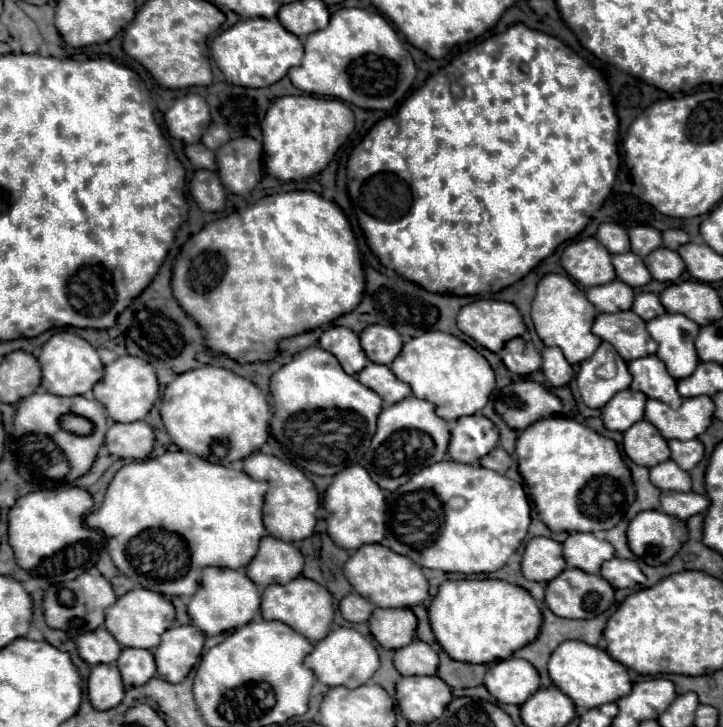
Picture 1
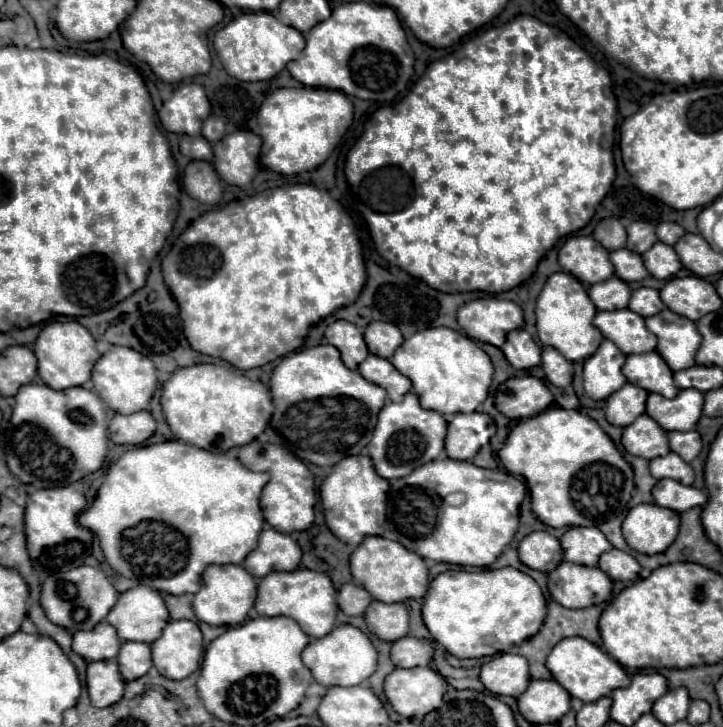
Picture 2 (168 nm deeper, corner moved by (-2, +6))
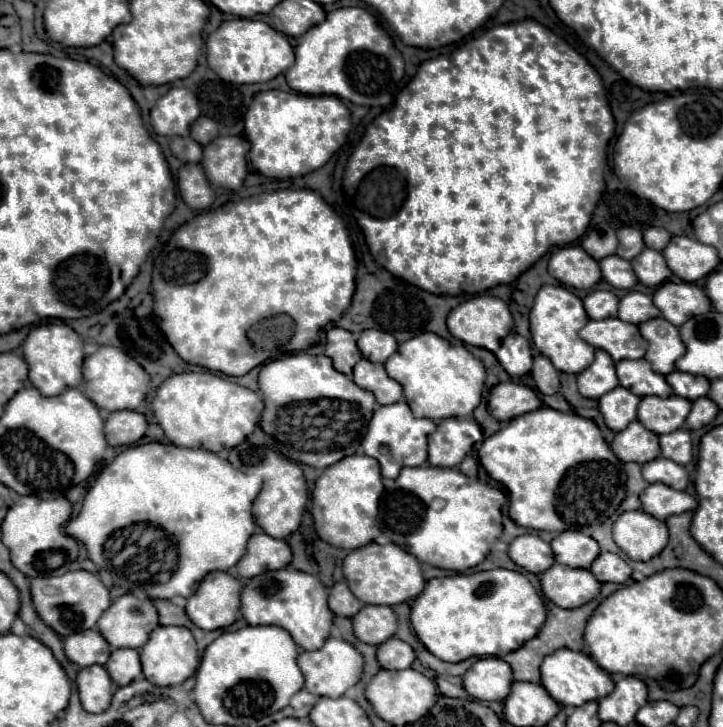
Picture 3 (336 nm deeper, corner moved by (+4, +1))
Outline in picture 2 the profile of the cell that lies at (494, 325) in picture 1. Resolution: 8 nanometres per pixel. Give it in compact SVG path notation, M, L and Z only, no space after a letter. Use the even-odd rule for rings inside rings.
M484 296L460 306L458 324L472 340L500 348L510 330L524 326L524 318L522 308L512 300Z

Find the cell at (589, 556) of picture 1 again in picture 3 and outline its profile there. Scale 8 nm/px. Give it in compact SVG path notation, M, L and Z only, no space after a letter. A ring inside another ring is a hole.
M562 531L556 539L552 539L550 547L552 551L556 547L556 563L568 567L590 569L596 555L600 555L598 543L582 531Z

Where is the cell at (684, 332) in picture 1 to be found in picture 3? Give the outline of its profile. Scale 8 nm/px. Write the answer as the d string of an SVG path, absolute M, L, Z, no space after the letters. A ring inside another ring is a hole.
M656 317L640 323L640 333L648 341L644 359L652 363L656 373L672 373L676 359L684 355L684 341L680 339L680 331L672 327L672 323L668 323L664 317Z

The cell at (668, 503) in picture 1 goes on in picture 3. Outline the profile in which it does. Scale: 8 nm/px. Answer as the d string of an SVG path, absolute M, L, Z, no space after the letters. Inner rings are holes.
M654 483L642 491L642 509L656 519L666 519L684 511L694 511L698 501L686 491L676 491L664 483Z

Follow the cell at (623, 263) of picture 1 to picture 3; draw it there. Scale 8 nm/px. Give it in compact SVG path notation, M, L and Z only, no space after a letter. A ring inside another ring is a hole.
M610 255L598 261L604 279L616 289L632 289L636 285L636 275L632 271L630 261L620 259L618 255Z

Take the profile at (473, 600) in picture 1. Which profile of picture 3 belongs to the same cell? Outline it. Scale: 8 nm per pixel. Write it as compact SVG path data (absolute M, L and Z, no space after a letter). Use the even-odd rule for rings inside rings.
M508 569L430 579L410 615L418 639L432 655L448 663L470 657L504 657L532 639L544 619L544 601L532 583L522 573Z

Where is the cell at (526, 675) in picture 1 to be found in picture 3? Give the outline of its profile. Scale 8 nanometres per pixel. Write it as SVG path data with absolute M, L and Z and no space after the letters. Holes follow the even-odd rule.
M496 657L478 659L462 677L464 689L480 701L504 701L512 687L512 669Z

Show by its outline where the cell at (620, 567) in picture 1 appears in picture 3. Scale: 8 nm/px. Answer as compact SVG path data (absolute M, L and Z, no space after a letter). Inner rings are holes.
M600 553L592 563L590 571L596 575L600 583L628 583L630 581L630 565L616 553Z

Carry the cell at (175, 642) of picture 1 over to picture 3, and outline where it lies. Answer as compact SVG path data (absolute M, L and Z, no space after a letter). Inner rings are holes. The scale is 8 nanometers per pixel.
M158 625L152 631L150 641L142 647L140 661L142 661L142 671L146 679L162 687L184 683L188 677L196 673L200 665L200 657L198 657L198 649L196 649L196 641L192 633L186 627L162 627L162 625Z

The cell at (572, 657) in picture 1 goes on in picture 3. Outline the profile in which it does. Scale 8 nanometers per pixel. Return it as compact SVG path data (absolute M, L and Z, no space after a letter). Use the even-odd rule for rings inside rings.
M558 649L552 655L544 657L542 667L542 685L544 689L560 703L560 705L572 705L580 707L588 701L602 699L604 695L610 695L614 691L614 681L610 673L606 673L590 655L582 651L572 651L572 649Z

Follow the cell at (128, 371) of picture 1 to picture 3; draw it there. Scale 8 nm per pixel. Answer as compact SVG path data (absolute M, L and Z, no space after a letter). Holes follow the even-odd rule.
M100 347L96 353L84 359L84 393L100 409L120 411L120 409L138 409L148 393L150 377L142 365L120 351L118 347Z

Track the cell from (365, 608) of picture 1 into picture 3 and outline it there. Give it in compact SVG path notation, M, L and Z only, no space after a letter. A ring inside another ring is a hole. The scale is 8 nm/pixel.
M340 581L330 589L328 607L336 617L354 617L364 607L364 603L360 603L360 599L352 595L346 581Z

